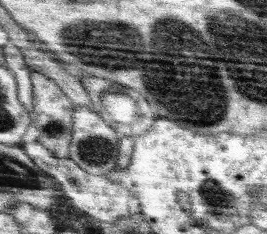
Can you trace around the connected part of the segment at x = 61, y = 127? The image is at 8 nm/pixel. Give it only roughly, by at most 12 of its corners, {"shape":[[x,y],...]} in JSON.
{"shape":[[30,72],[35,133],[69,159],[74,106],[54,79]]}

